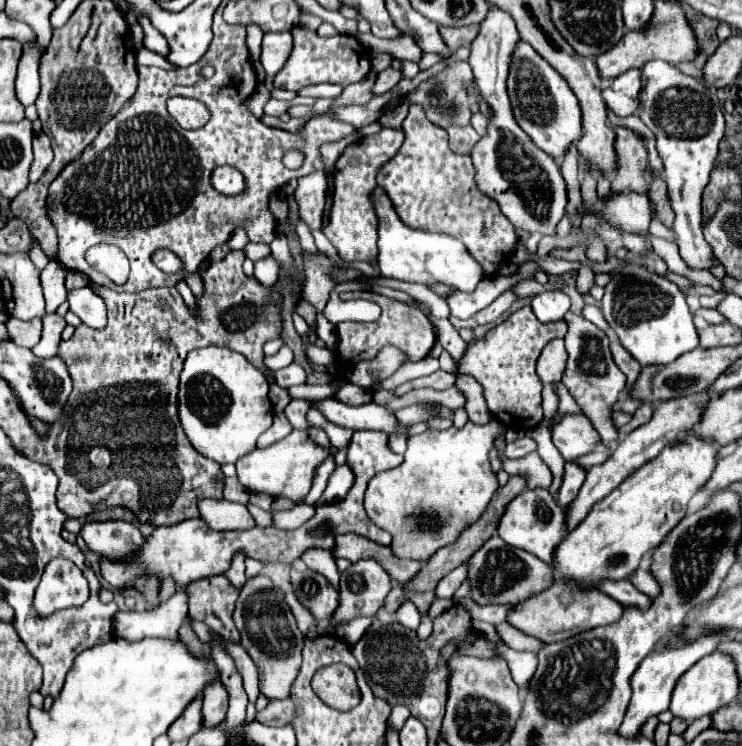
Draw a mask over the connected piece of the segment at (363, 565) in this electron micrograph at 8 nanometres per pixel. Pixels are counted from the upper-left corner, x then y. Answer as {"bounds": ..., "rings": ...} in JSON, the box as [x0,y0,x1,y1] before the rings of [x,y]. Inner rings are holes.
{"bounds":[330,559,390,635],"rings":[[[374,559],[352,563],[340,573],[340,607],[334,613],[330,633],[334,635],[338,623],[358,615],[374,617],[390,589],[390,575]]]}

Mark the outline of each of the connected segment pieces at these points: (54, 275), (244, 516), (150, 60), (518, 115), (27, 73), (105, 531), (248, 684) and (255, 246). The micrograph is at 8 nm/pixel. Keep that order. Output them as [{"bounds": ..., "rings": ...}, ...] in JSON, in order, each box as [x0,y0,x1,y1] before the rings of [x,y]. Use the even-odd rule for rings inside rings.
[{"bounds":[41,261,69,308],"rings":[[[50,261],[46,268],[41,272],[41,284],[47,306],[55,306],[57,308],[67,300],[67,291],[65,289],[65,278],[69,270],[57,261]]]},{"bounds":[198,499,256,531],"rings":[[[202,499],[198,503],[202,519],[214,531],[234,531],[234,529],[250,529],[256,527],[254,517],[242,503],[230,503],[226,499]]]},{"bounds":[136,47,178,69],"rings":[[[146,47],[136,51],[136,59],[138,59],[138,65],[156,65],[156,67],[162,67],[162,69],[178,69],[176,65],[170,65],[170,61],[166,57],[152,53]]]},{"bounds":[508,43,582,161],"rings":[[[520,43],[508,75],[508,95],[512,101],[514,119],[520,129],[532,139],[536,147],[562,161],[570,145],[578,143],[582,137],[582,115],[578,99],[574,97],[568,83],[528,45]]]},{"bounds":[16,43,40,107],"rings":[[[32,43],[24,45],[22,57],[18,63],[18,79],[16,79],[16,95],[24,107],[32,105],[40,91],[38,61],[40,61],[38,47],[32,47]]]},{"bounds":[80,521,144,559],"rings":[[[106,521],[98,525],[84,525],[80,535],[84,537],[86,545],[110,559],[126,557],[134,547],[144,543],[138,527],[128,525],[124,521]]]},{"bounds":[220,637,258,703],"rings":[[[220,637],[220,641],[226,645],[228,655],[234,659],[236,669],[238,669],[242,683],[244,683],[244,691],[248,693],[248,699],[254,703],[258,697],[258,671],[254,667],[254,661],[250,659],[250,655],[244,651],[242,645],[232,645],[232,643],[224,641],[222,637]]]},{"bounds":[244,243,270,261],"rings":[[[246,243],[244,253],[246,253],[246,257],[248,257],[248,259],[258,261],[258,259],[262,259],[262,257],[270,255],[270,245],[264,245],[264,243]]]}]

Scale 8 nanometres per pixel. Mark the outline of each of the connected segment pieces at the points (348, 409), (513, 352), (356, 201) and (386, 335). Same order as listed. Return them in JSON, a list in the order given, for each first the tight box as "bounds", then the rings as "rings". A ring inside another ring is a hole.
[{"bounds":[312,399,408,453],"rings":[[[322,399],[312,403],[314,409],[318,409],[330,423],[346,429],[374,429],[384,431],[390,439],[390,449],[394,453],[404,453],[408,443],[408,425],[402,425],[392,411],[388,411],[384,405],[376,405],[374,401],[366,405],[346,405],[338,399]]]},{"bounds":[460,307,564,431],"rings":[[[522,307],[468,347],[460,361],[460,373],[470,373],[482,383],[484,399],[496,421],[514,431],[534,429],[542,421],[542,383],[536,375],[536,361],[548,341],[564,335],[564,321],[538,323],[532,309]]]},{"bounds":[324,129,404,263],"rings":[[[382,129],[376,135],[370,135],[362,141],[356,141],[344,149],[340,159],[336,161],[336,189],[332,195],[332,213],[330,225],[324,229],[324,235],[330,243],[338,249],[342,259],[350,261],[366,261],[371,263],[377,260],[378,247],[378,219],[374,215],[374,207],[370,203],[370,191],[376,185],[376,175],[384,163],[388,163],[400,149],[404,141],[402,131]],[[374,250],[374,253],[373,253]]]},{"bounds":[336,291,436,369],"rings":[[[362,291],[362,293],[342,293],[340,297],[362,297],[362,299],[368,299],[368,301],[374,301],[382,307],[382,315],[378,321],[374,323],[356,323],[356,321],[344,321],[344,323],[338,323],[336,325],[336,333],[338,333],[338,355],[340,355],[340,363],[344,369],[352,369],[356,363],[364,361],[364,359],[372,359],[384,345],[392,343],[396,347],[400,347],[402,351],[406,351],[412,359],[410,361],[418,361],[418,359],[424,359],[428,355],[428,351],[432,349],[434,341],[436,341],[436,335],[434,335],[434,327],[432,323],[428,321],[428,317],[420,311],[420,309],[414,309],[414,307],[408,307],[406,303],[402,301],[396,301],[396,299],[390,299],[390,297],[384,297],[384,295],[378,295],[378,293],[372,293],[372,291]]]}]

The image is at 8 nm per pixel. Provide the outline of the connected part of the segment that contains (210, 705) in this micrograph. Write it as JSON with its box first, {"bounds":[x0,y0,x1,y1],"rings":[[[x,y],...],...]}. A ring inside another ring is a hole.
{"bounds":[202,679,228,729],"rings":[[[214,679],[214,683],[208,683],[204,689],[204,707],[202,707],[204,727],[208,729],[216,727],[224,719],[226,711],[228,711],[228,691],[224,683],[220,683],[220,679]]]}

